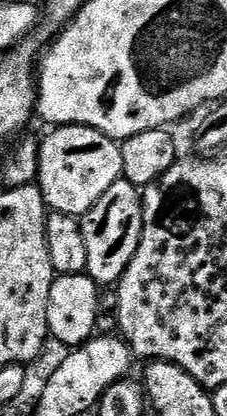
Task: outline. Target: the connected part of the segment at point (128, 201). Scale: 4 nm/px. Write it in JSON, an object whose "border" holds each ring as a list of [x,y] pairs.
{"border":[[[121,179],[109,187],[106,195],[102,195],[102,199],[98,199],[98,203],[94,203],[94,207],[84,214],[80,226],[82,239],[86,239],[86,272],[96,280],[97,285],[115,286],[126,267],[130,267],[130,259],[134,259],[134,251],[138,251],[144,226],[143,206],[141,190]]]}

